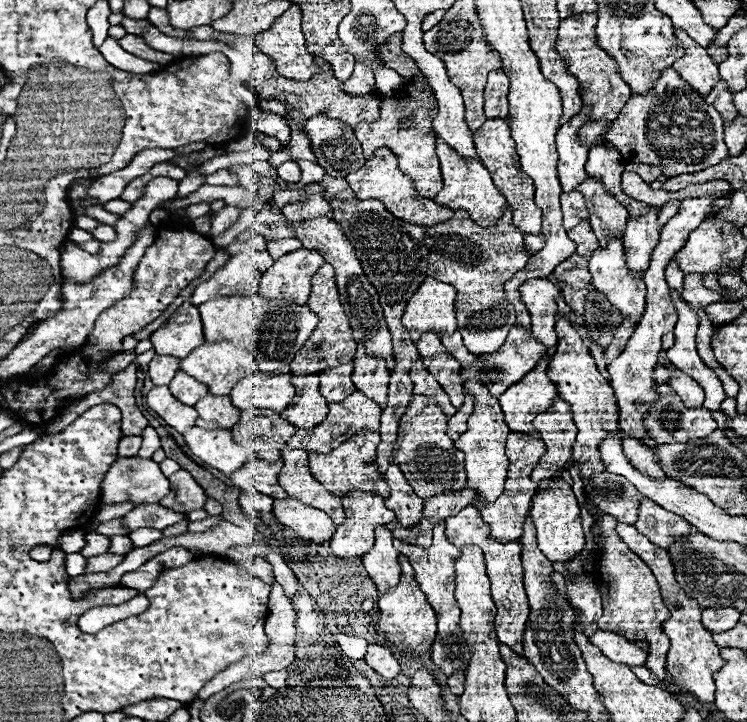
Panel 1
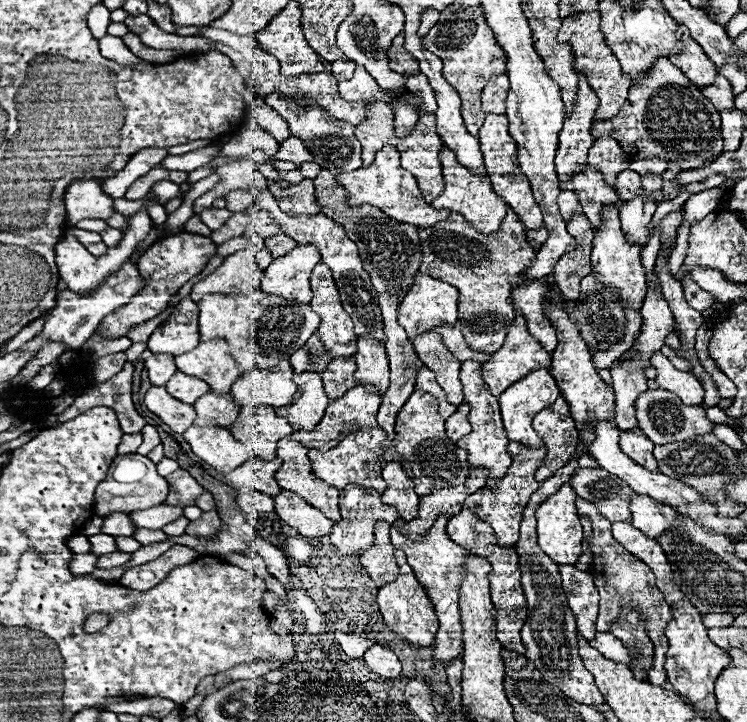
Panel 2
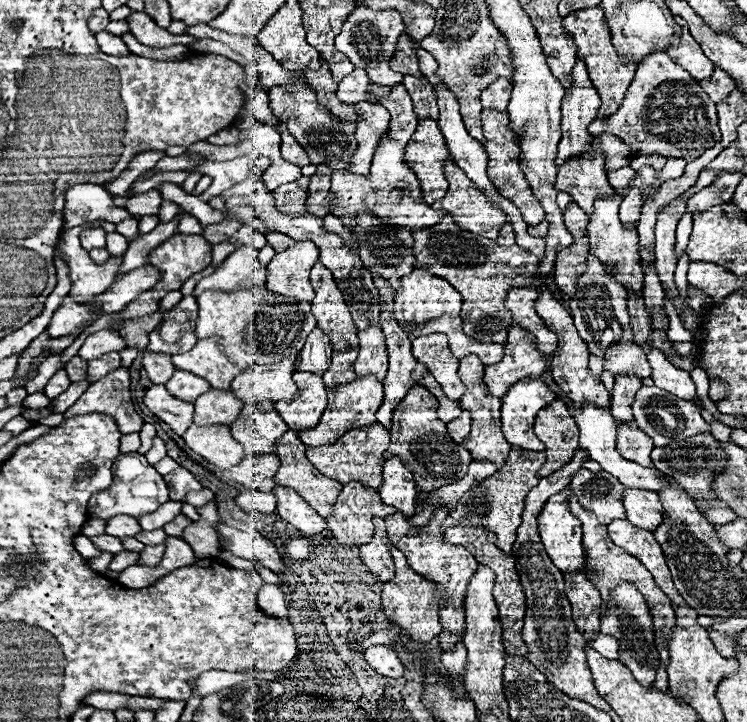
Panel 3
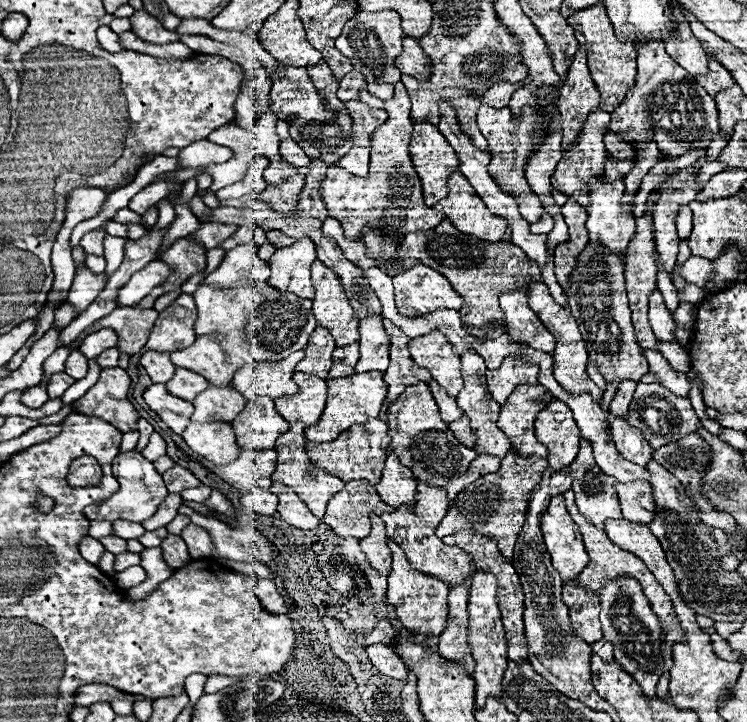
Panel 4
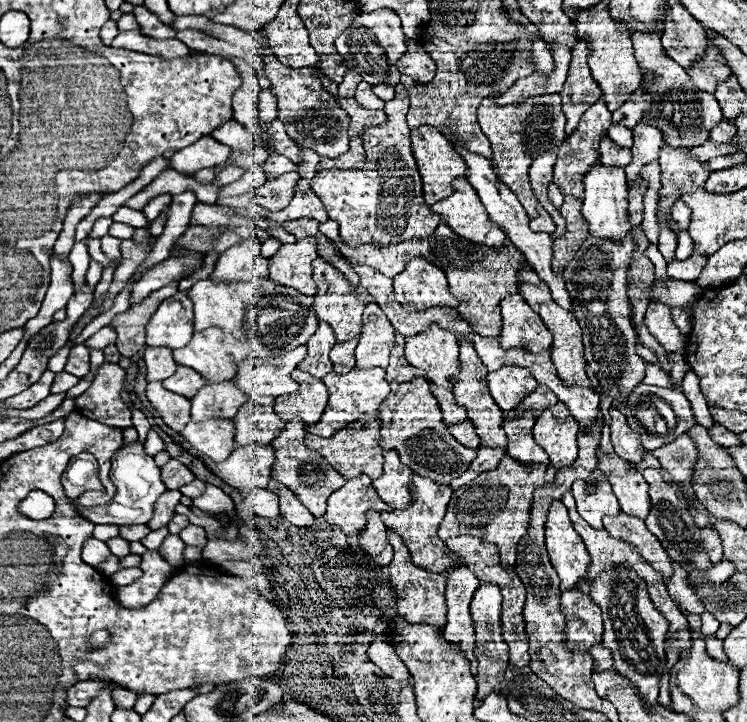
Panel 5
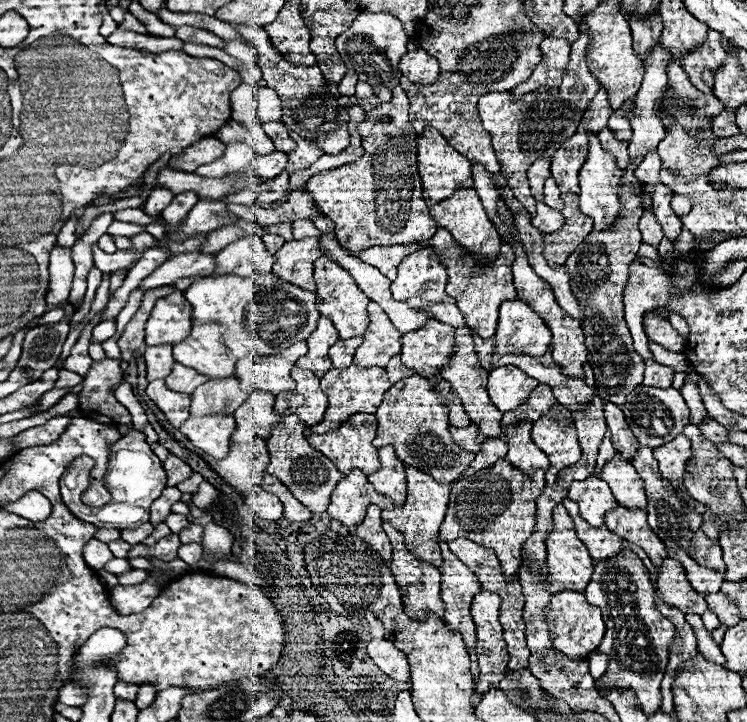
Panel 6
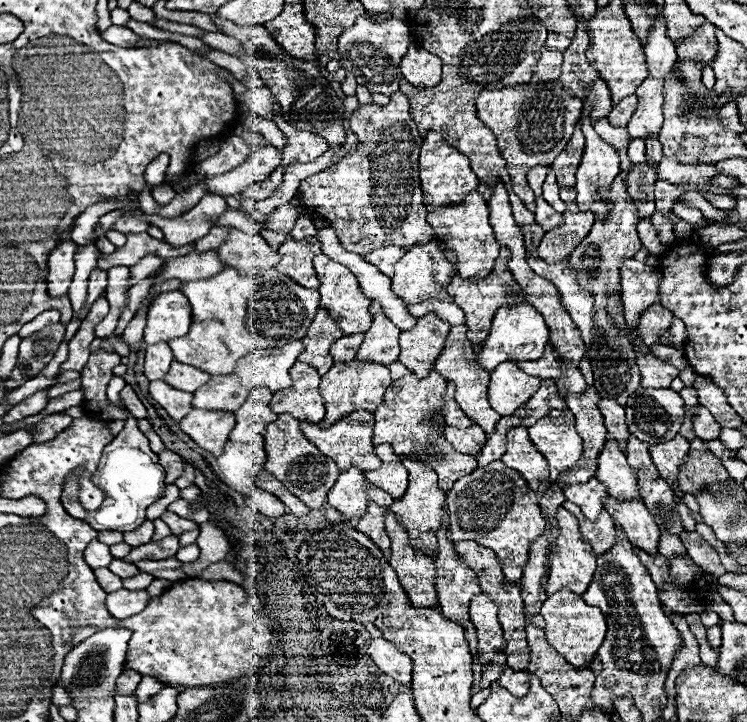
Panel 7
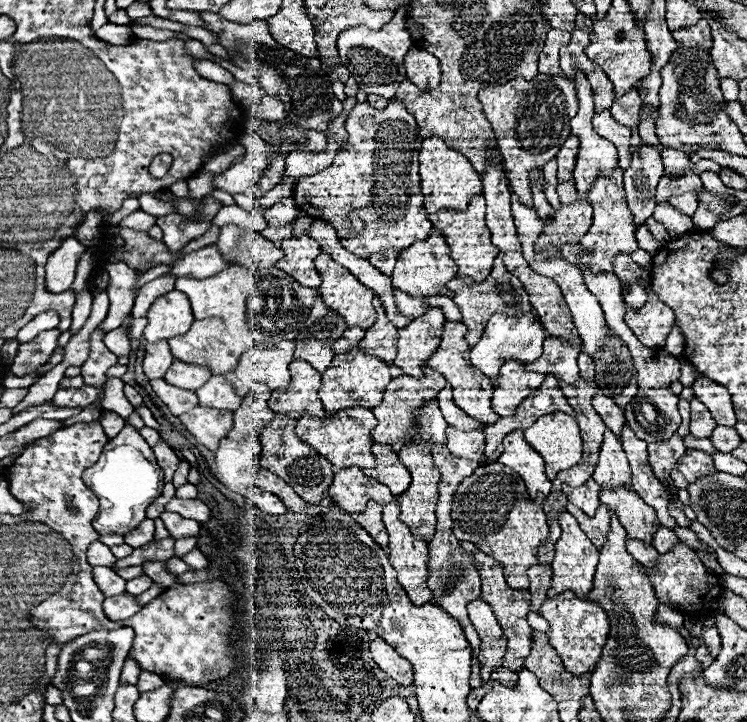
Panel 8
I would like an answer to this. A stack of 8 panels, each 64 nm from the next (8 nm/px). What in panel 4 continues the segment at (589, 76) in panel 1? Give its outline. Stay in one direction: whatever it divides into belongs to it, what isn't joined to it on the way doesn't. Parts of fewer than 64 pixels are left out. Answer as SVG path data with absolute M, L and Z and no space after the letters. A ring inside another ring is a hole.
M602 4L574 12L572 16L568 16L568 26L574 30L580 46L586 48L588 68L590 68L594 84L600 90L602 110L614 112L616 106L622 102L626 90L630 90L630 86L634 86L634 80L636 80L636 50L632 48L630 42L620 44L616 40L616 36L612 32L612 24L606 16L606 8Z

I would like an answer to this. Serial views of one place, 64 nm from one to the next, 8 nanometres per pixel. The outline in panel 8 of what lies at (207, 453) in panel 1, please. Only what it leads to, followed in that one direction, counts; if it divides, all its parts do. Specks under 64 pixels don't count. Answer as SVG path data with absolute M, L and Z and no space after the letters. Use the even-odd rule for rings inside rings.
M196 406L194 410L182 414L180 422L196 438L198 444L216 452L220 440L226 438L226 434L232 430L232 412Z

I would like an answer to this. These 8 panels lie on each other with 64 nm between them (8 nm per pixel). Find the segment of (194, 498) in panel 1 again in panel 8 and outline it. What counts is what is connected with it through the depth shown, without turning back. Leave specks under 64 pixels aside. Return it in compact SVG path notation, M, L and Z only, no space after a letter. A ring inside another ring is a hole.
M162 440L154 446L154 454L156 454L158 466L164 470L164 482L172 482L174 472L178 470L180 458L178 458L176 452L174 452L166 442L162 442Z

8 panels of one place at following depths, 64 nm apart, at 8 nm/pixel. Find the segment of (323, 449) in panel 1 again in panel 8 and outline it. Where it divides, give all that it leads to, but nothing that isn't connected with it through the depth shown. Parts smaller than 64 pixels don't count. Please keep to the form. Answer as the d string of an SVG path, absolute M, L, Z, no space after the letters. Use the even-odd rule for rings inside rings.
M356 346L348 354L334 356L330 368L322 374L322 388L320 388L320 400L324 402L326 416L338 414L338 410L346 408L374 408L378 402L382 402L382 394L386 386L390 384L390 368L378 358L370 358L360 352Z

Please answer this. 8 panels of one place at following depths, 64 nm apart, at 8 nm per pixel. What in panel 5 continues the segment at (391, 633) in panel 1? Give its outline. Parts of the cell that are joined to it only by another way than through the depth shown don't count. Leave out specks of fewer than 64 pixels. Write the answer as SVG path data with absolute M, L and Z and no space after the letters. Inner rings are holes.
M388 530L388 542L394 546L394 560L390 564L390 586L396 596L398 616L402 616L408 624L430 624L438 630L444 630L446 626L446 600L444 600L446 578L442 574L434 574L434 572L414 566L400 536L396 536L392 530Z

